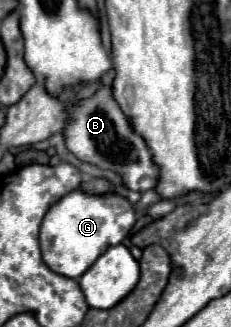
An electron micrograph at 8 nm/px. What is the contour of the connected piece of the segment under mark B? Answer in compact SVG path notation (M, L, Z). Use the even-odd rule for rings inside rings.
M114 70L106 72L100 80L100 88L94 92L94 96L78 102L70 110L70 116L64 126L64 144L66 148L82 162L94 164L102 170L118 172L124 186L134 192L146 192L156 186L158 180L158 168L152 162L152 154L144 140L132 130L128 118L120 110L118 102L112 98L112 80Z

